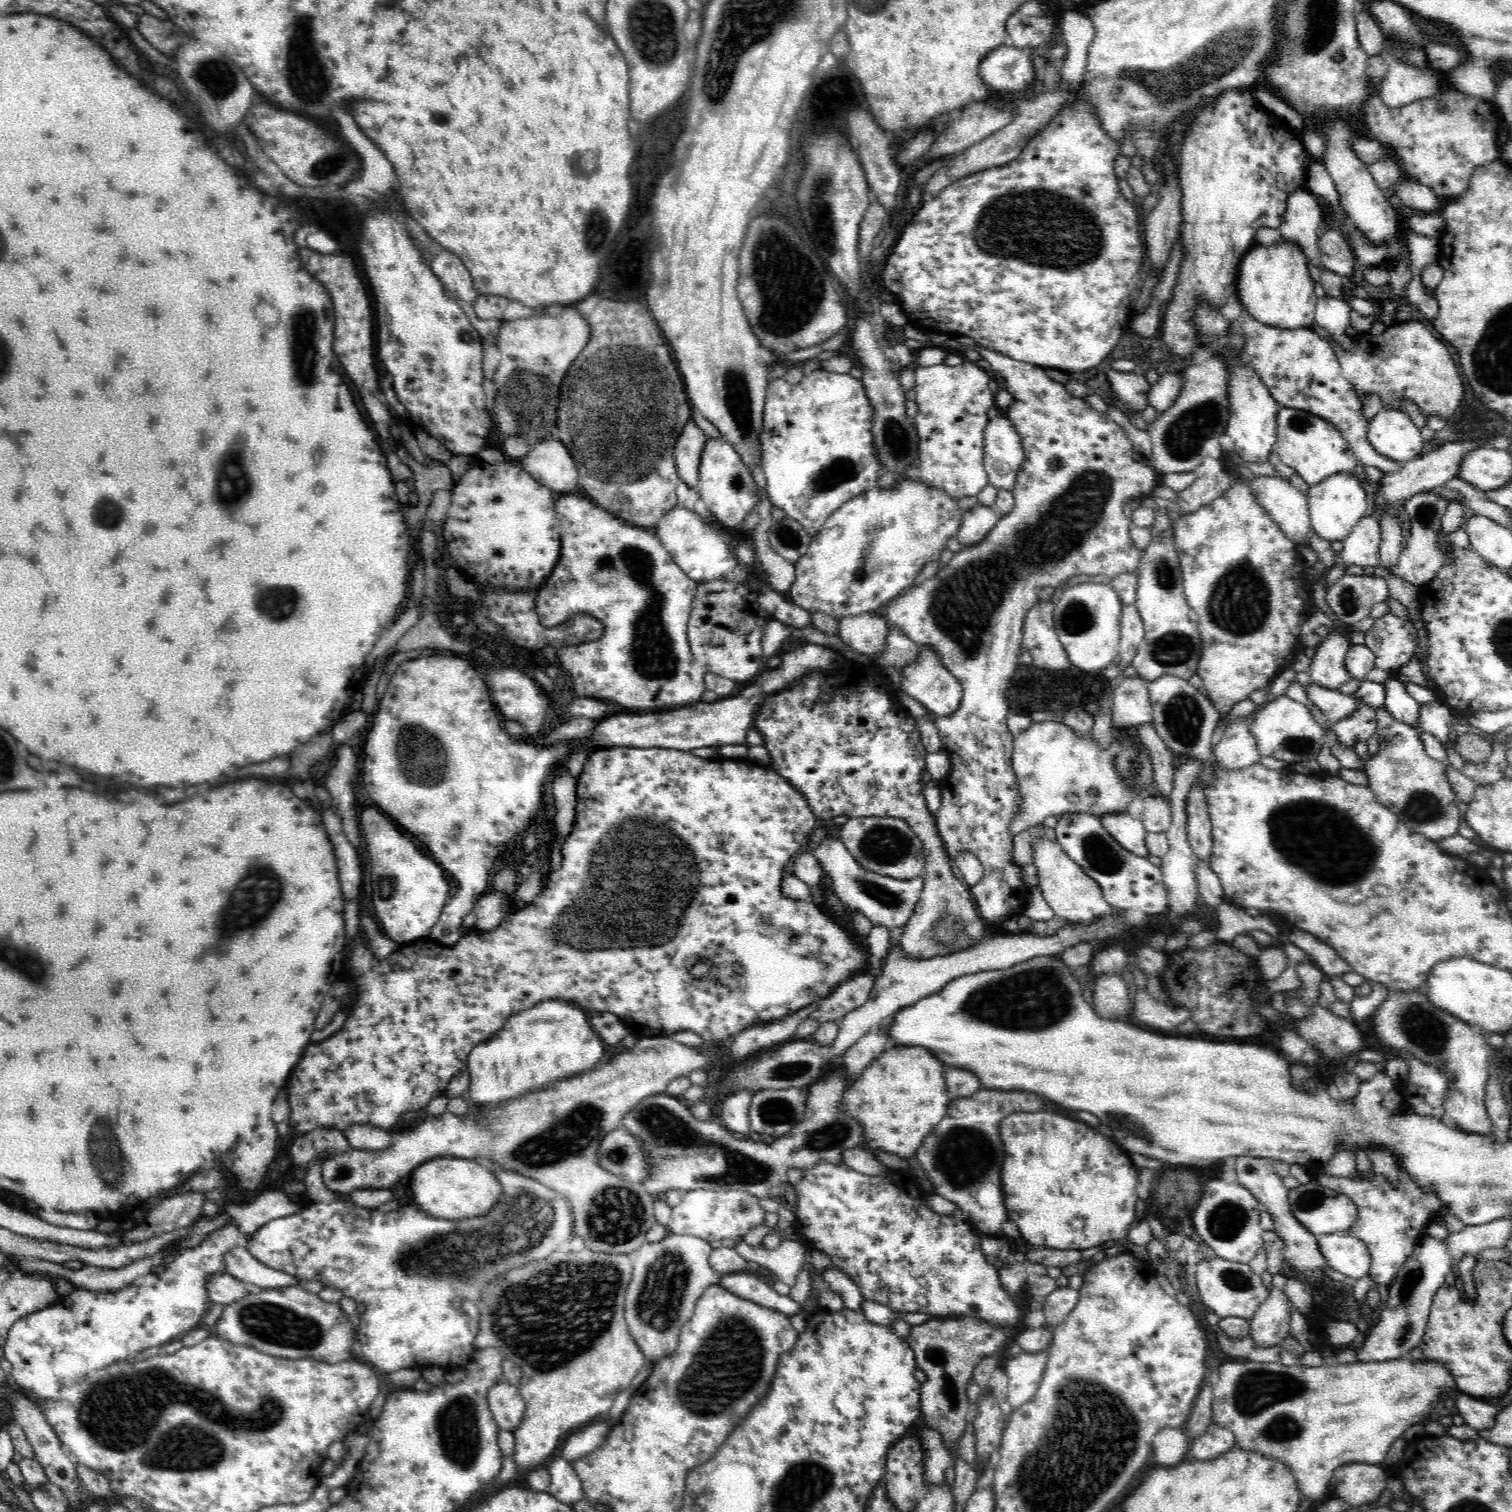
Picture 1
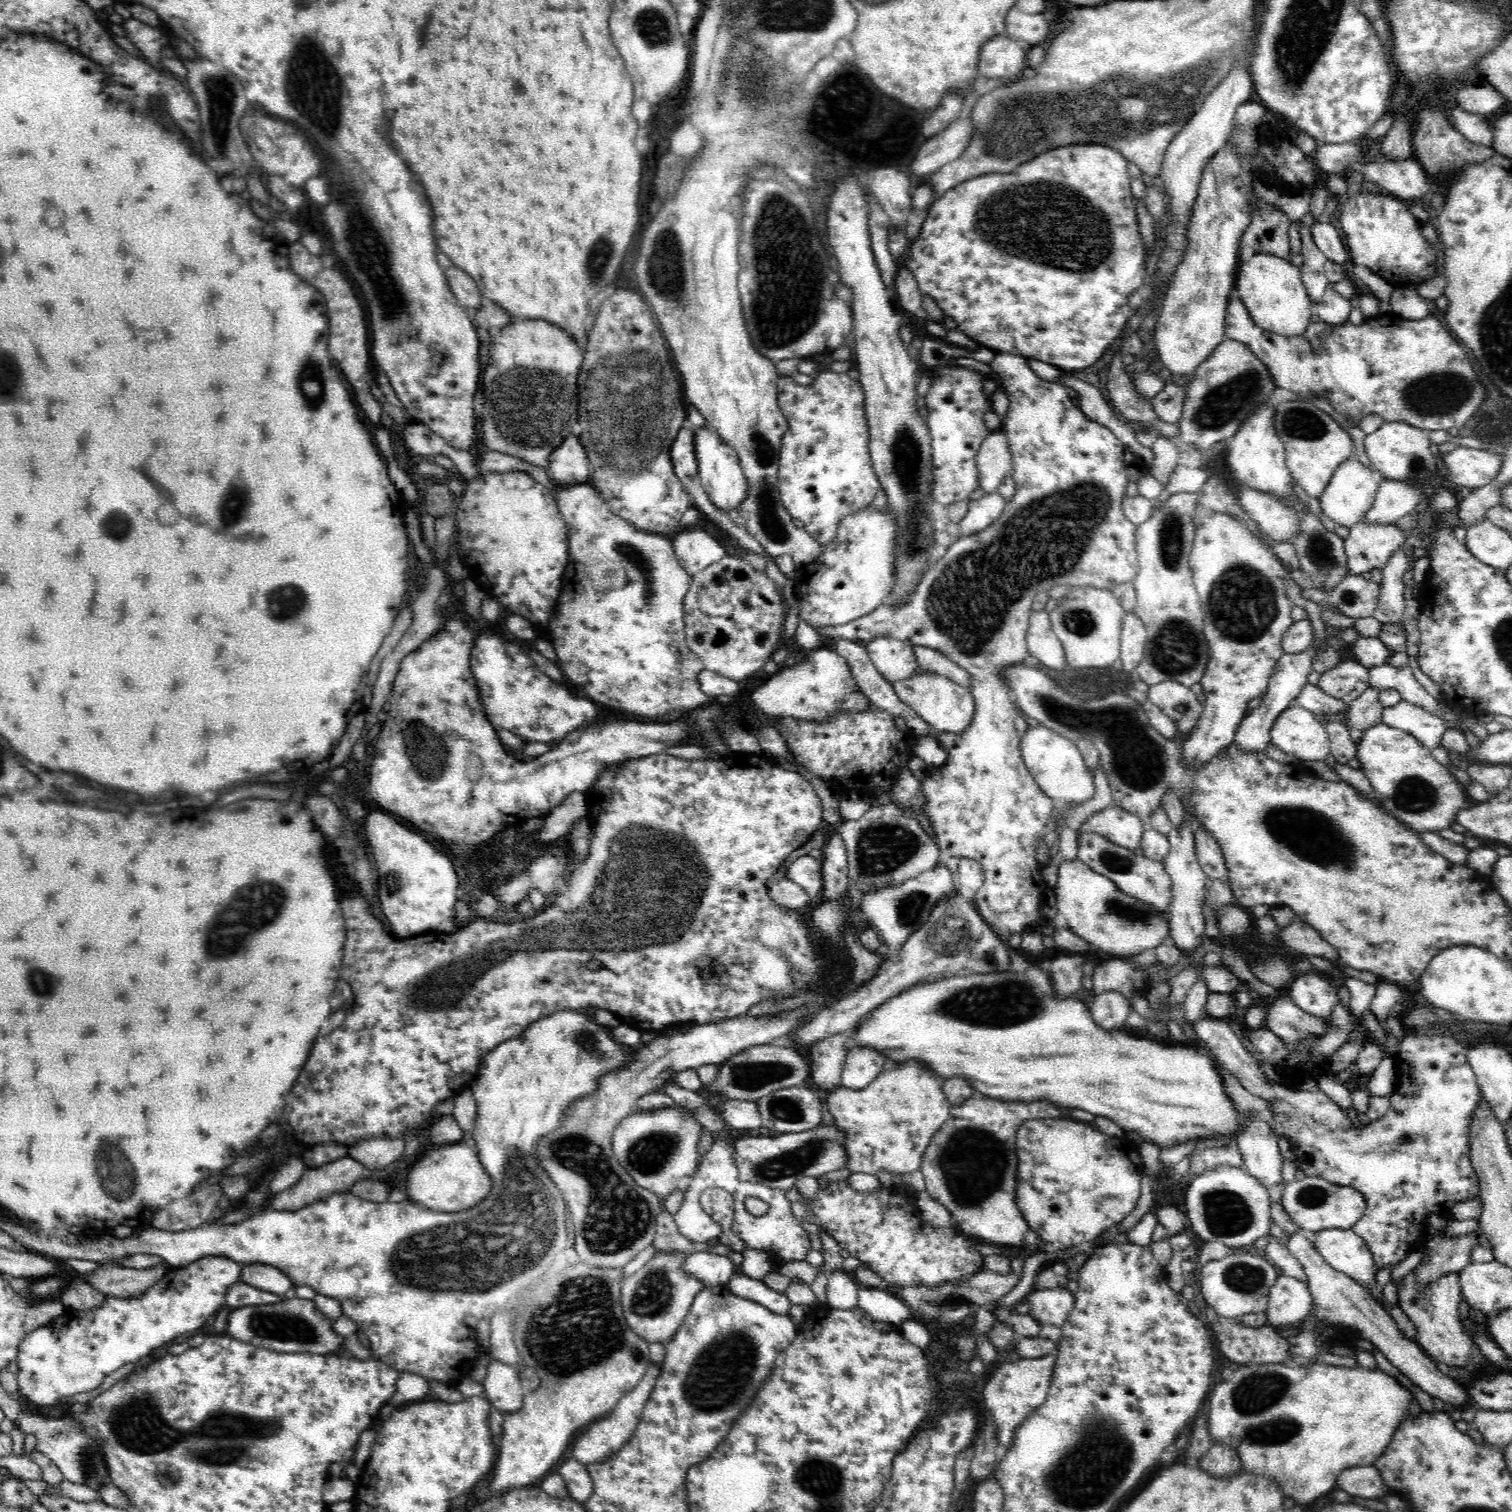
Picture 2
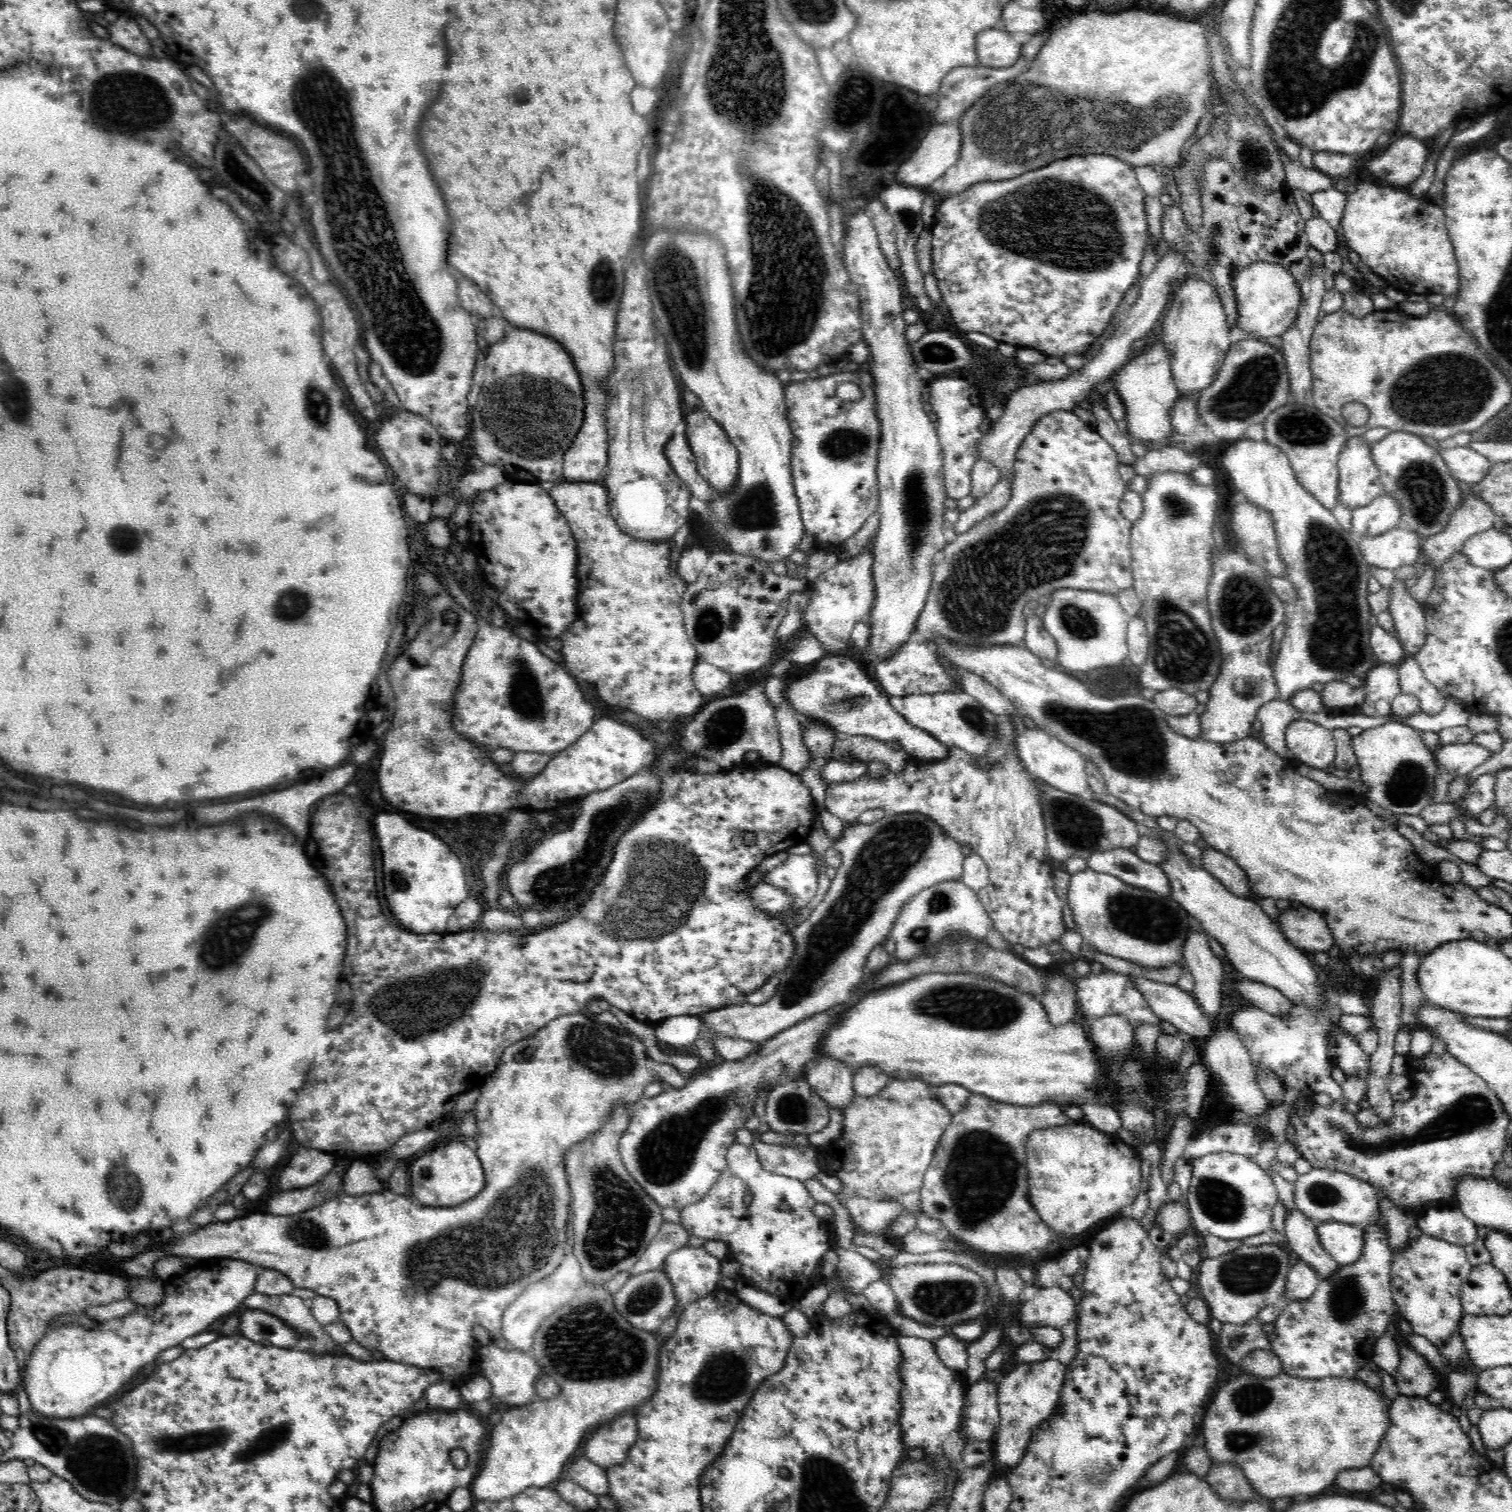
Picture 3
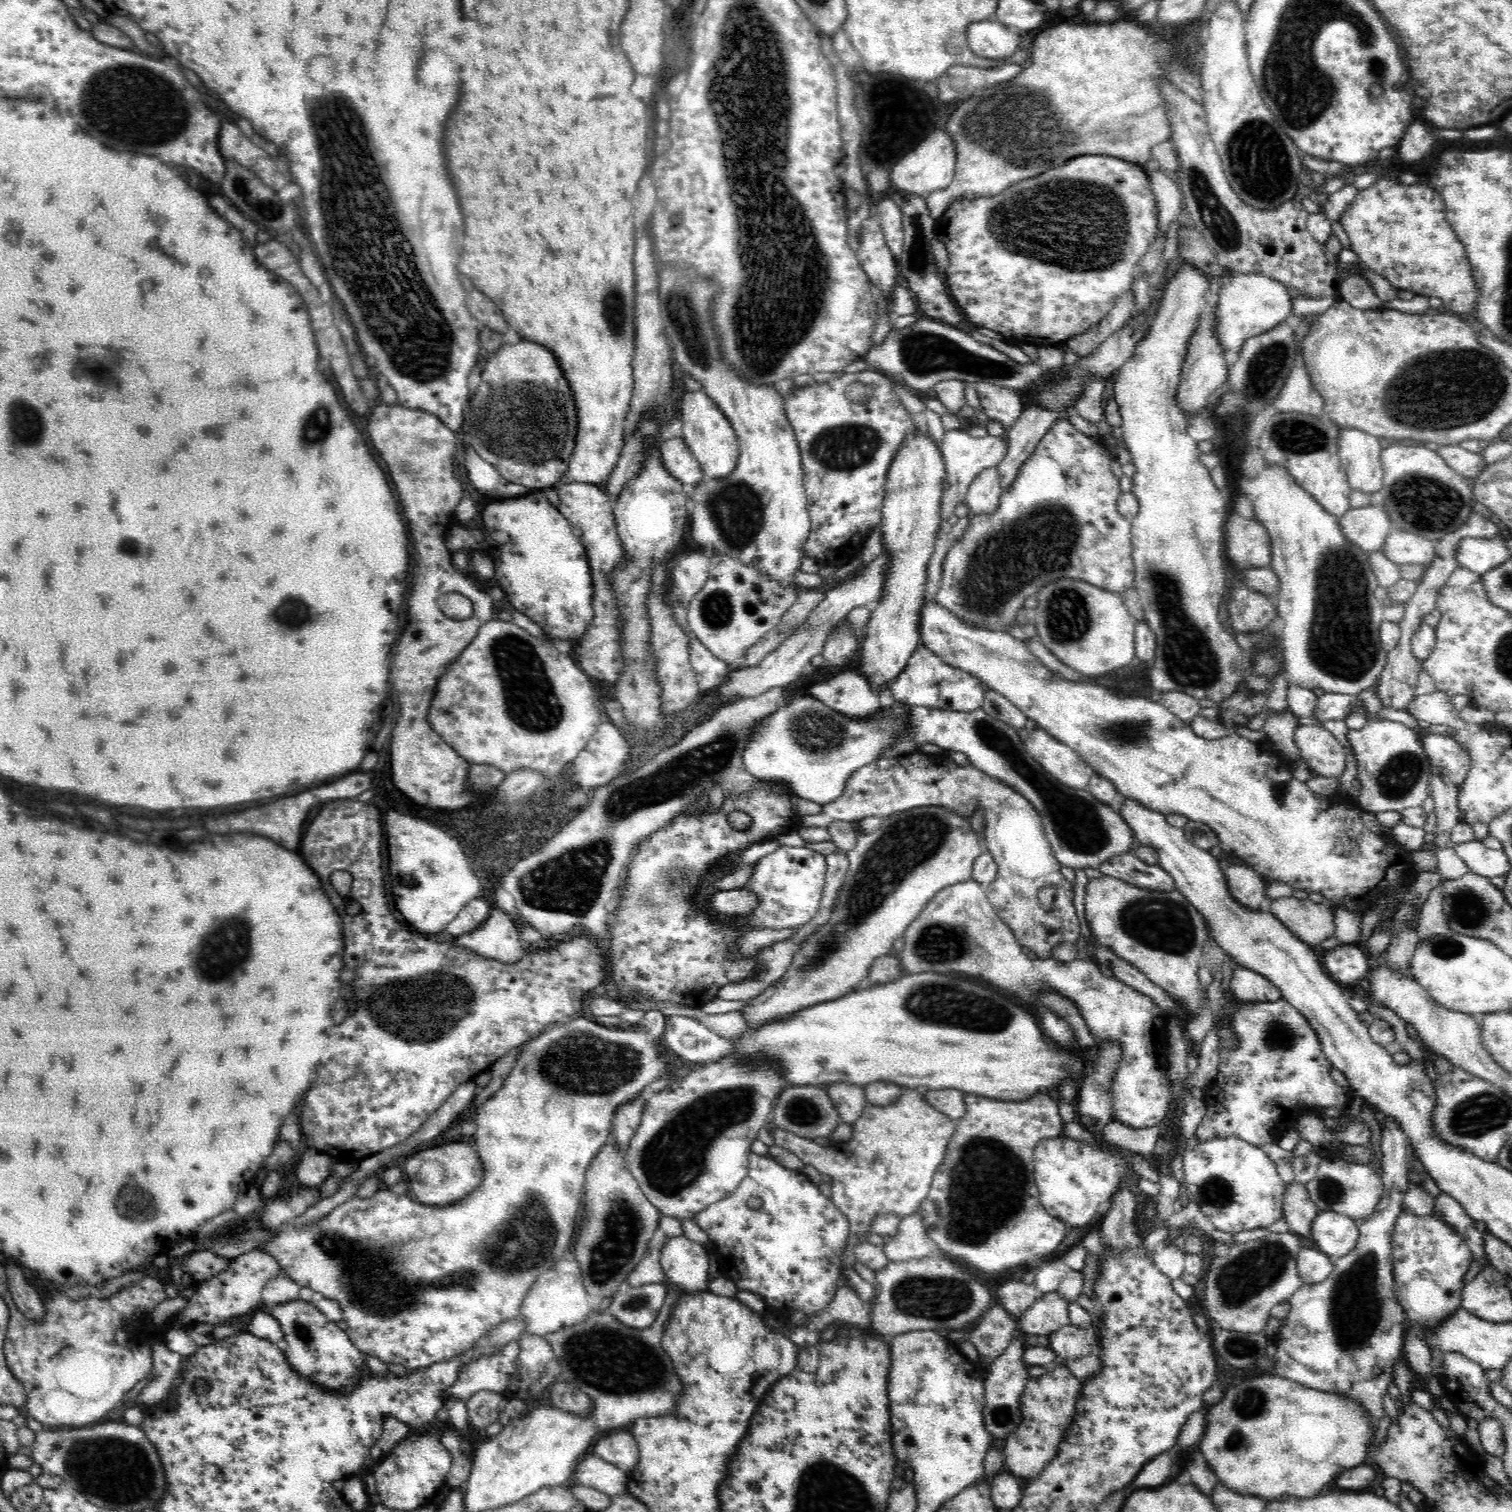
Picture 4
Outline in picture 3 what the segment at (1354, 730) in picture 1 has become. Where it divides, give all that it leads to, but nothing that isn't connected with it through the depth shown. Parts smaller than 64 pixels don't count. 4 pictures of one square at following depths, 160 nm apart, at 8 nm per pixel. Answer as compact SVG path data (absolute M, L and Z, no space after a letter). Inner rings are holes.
M1381 663L1363 678L1366 694L1364 703L1357 709L1369 717L1390 716L1392 703L1402 695L1398 678L1398 665Z

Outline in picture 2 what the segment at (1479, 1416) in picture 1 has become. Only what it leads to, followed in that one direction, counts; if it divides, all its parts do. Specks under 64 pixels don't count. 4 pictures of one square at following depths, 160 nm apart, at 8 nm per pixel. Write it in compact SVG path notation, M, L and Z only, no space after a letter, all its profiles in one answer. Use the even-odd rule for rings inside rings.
M1296 1232L1289 1236L1287 1248L1302 1263L1306 1271L1308 1289L1310 1289L1312 1301L1314 1301L1311 1312L1316 1321L1338 1323L1356 1332L1358 1337L1369 1340L1376 1349L1384 1354L1387 1360L1398 1368L1399 1372L1412 1381L1414 1386L1418 1386L1420 1390L1424 1390L1433 1398L1441 1398L1444 1402L1450 1402L1456 1409L1473 1405L1467 1389L1442 1374L1436 1367L1436 1362L1424 1352L1417 1341L1412 1341L1402 1335L1403 1332L1396 1325L1394 1318L1382 1307L1382 1304L1376 1301L1358 1281L1330 1267L1320 1251L1302 1232Z

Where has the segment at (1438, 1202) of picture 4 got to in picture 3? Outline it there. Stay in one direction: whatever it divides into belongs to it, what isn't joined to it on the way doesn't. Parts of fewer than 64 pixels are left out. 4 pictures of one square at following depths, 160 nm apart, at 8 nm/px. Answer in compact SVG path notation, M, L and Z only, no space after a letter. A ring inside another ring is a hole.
M1458 1206L1430 1207L1416 1219L1421 1231L1433 1238L1465 1248L1477 1242L1477 1225L1465 1216Z

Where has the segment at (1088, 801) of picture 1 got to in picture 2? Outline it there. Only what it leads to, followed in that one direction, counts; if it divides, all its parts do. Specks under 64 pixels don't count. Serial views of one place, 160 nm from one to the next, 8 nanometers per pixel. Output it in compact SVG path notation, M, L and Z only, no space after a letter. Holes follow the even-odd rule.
M1044 725L1029 727L1021 736L1021 756L1028 771L1034 777L1038 788L1046 793L1050 799L1060 804L1074 802L1079 805L1095 795L1094 774L1089 771L1084 758L1081 756L1077 744L1060 736L1057 732Z

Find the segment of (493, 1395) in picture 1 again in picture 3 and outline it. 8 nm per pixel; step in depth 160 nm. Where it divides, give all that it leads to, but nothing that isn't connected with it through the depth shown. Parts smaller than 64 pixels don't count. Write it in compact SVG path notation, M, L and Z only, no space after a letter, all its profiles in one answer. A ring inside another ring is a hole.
M497 1345L477 1346L478 1364L484 1372L484 1377L492 1385L492 1396L496 1396L506 1404L520 1406L528 1404L535 1397L536 1381L543 1373L536 1357L514 1348L500 1349Z

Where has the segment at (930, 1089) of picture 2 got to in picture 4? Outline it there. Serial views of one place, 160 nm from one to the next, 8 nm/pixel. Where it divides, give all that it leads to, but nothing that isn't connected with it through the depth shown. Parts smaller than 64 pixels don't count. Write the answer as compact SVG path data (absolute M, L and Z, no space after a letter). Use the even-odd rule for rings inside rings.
M906 1090L904 1094L901 1094L900 1098L893 1102L893 1104L884 1106L884 1107L876 1107L870 1104L864 1108L863 1116L860 1117L857 1122L852 1125L853 1127L853 1137L850 1140L842 1140L840 1143L830 1142L827 1147L825 1144L820 1146L816 1146L810 1139L804 1139L792 1132L787 1132L782 1128L774 1128L772 1132L772 1136L775 1141L776 1146L780 1146L782 1148L788 1149L790 1152L793 1152L795 1156L798 1156L799 1160L802 1160L804 1165L808 1165L809 1167L816 1168L818 1172L825 1173L826 1176L830 1176L831 1181L831 1199L832 1203L842 1211L842 1214L846 1215L846 1219L848 1219L850 1225L850 1232L856 1237L867 1237L872 1229L872 1222L874 1222L874 1218L878 1216L878 1214L895 1214L898 1218L906 1218L906 1216L910 1216L910 1214L914 1214L916 1210L919 1210L920 1204L926 1196L928 1196L928 1190L930 1190L930 1184L932 1184L932 1180L934 1180L934 1176L937 1174L938 1168L942 1165L942 1162L946 1157L946 1148L948 1148L948 1143L950 1143L950 1138L954 1135L954 1130L956 1130L956 1124L958 1124L958 1119L953 1120L946 1115L938 1112L934 1107L930 1107L928 1101L922 1100L922 1096L918 1094L918 1092L914 1092L914 1090Z

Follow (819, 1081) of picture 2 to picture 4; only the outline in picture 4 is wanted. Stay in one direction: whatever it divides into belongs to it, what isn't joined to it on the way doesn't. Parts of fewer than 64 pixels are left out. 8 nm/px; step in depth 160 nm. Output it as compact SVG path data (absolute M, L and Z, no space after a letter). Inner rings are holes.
M832 1082L825 1088L842 1123L852 1126L863 1116L868 1104L864 1088L848 1082Z

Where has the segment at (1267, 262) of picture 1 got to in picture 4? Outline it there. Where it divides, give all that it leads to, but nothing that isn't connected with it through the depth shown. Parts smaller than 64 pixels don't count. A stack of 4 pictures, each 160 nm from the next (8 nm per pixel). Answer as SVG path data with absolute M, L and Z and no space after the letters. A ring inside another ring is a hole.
M1237 274L1227 278L1219 289L1216 304L1215 335L1223 350L1237 352L1250 337L1261 335L1284 320L1292 319L1292 297L1288 295L1284 284L1260 274Z

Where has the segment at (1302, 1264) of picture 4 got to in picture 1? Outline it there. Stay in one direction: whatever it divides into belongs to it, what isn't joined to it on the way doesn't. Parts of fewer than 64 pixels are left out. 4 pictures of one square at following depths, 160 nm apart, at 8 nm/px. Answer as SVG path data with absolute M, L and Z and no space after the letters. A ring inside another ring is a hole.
M1285 1273L1273 1276L1269 1295L1250 1319L1250 1333L1256 1345L1280 1344L1290 1334L1293 1304L1284 1290L1287 1277Z

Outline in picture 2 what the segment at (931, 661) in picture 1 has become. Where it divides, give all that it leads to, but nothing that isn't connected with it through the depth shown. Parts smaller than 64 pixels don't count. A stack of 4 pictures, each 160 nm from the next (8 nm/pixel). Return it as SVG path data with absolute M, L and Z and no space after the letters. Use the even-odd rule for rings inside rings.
M934 672L925 675L918 674L910 679L890 684L900 700L911 706L912 710L915 710L938 733L962 734L970 726L970 720L974 718L976 703L974 703L971 690L952 682L945 676Z

